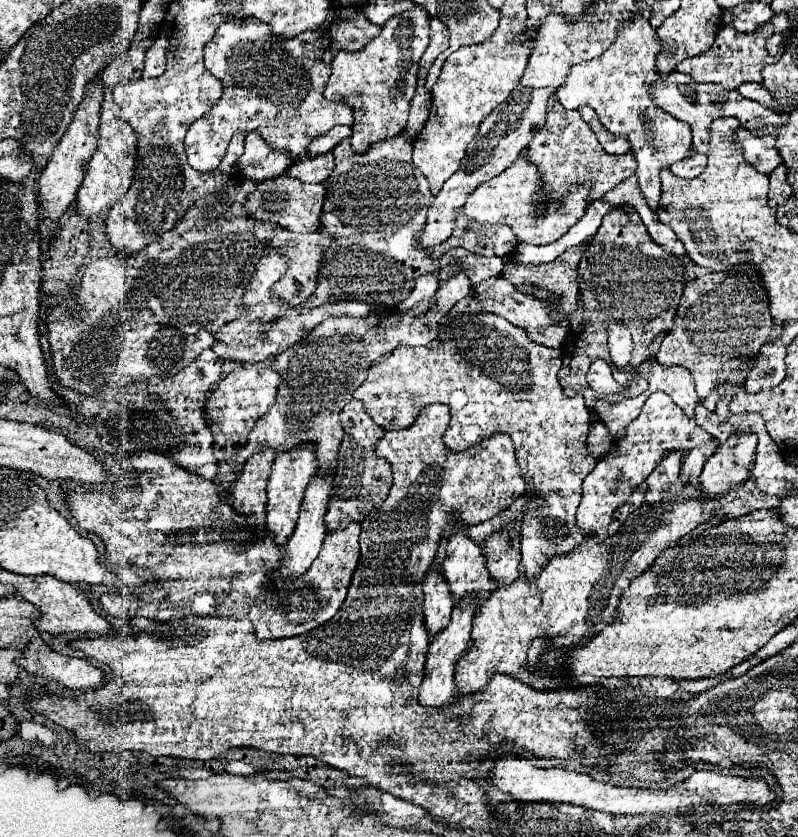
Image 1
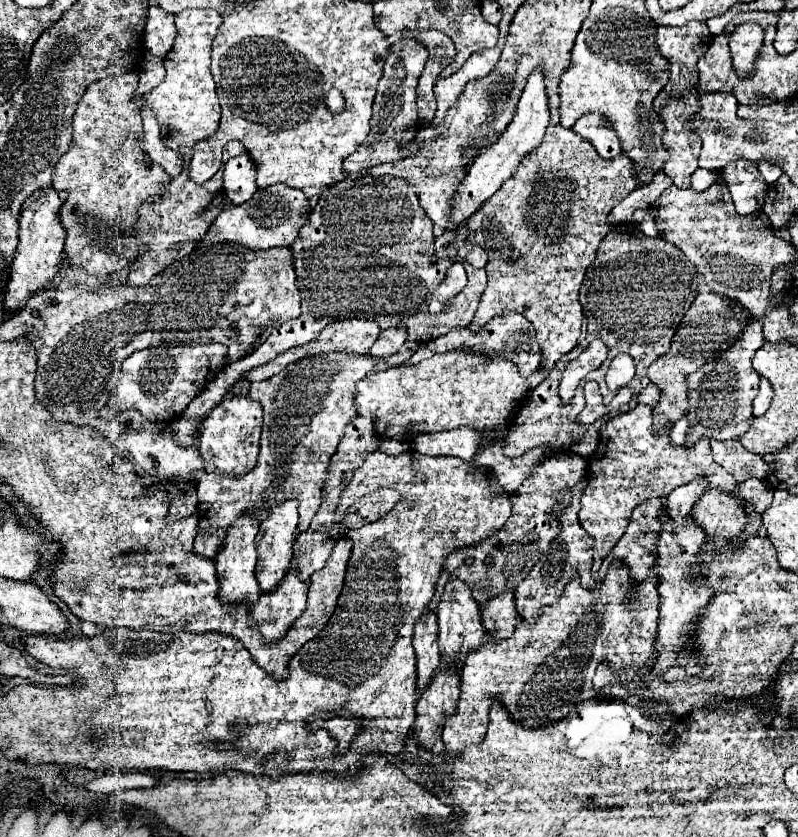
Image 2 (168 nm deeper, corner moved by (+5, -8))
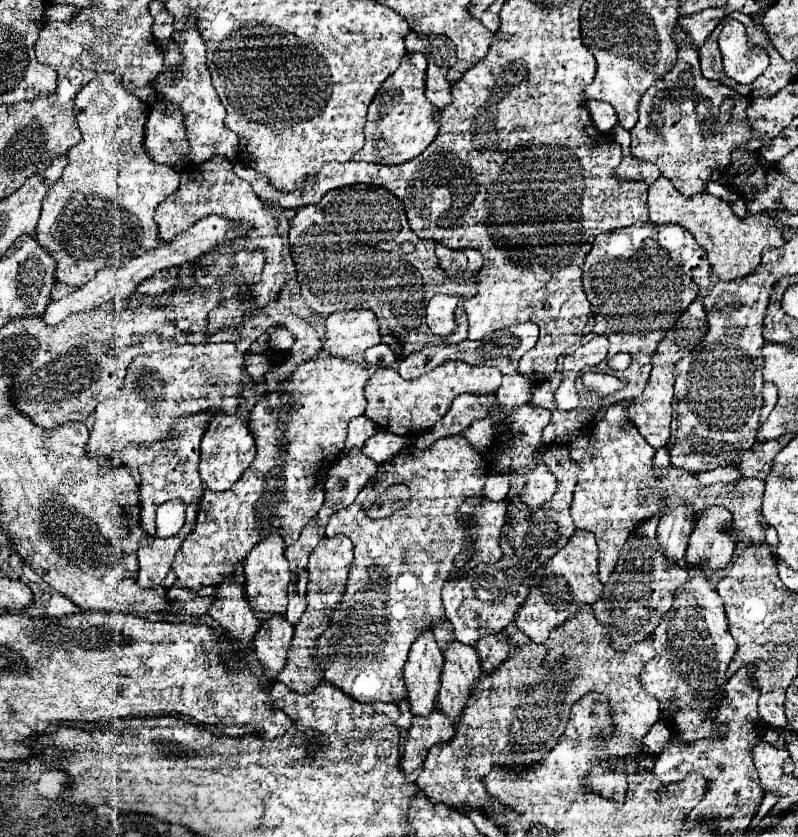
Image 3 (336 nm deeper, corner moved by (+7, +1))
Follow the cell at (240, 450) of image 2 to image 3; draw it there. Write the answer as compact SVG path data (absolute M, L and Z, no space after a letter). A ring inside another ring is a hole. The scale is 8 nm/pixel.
M214 414L200 446L200 478L210 490L230 490L232 484L242 476L242 472L250 466L250 462L256 456L256 446L252 432L244 420L238 416L226 416L226 414Z

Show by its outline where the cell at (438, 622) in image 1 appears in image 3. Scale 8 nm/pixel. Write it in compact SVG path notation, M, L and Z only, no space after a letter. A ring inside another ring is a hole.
M424 632L412 644L404 666L408 702L414 716L428 716L436 708L442 664L444 656L434 640L434 634Z

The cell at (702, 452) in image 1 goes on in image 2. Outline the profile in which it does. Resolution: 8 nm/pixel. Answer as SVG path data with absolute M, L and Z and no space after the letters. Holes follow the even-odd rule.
M694 477L690 483L676 487L668 495L668 503L666 503L666 511L670 513L670 517L678 523L684 521L690 515L692 505L698 501L698 495L702 495L702 491L706 491L706 487L708 487L706 477Z

